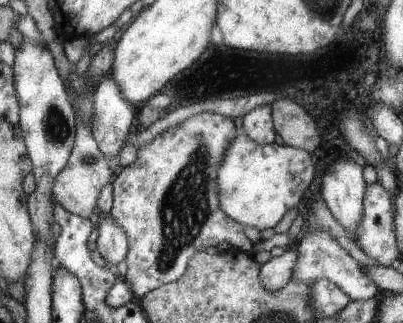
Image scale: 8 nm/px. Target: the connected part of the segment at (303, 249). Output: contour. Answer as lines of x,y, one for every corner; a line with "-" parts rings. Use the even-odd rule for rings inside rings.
325,227
324,231
321,228
311,231
306,229
304,233
304,237
298,244
298,264
294,268
291,280
300,280
300,282
330,280
350,298
350,301
368,300
378,294
380,288
372,280
370,272
366,272
366,268
363,268
360,262
342,248
339,242
331,236
328,228

